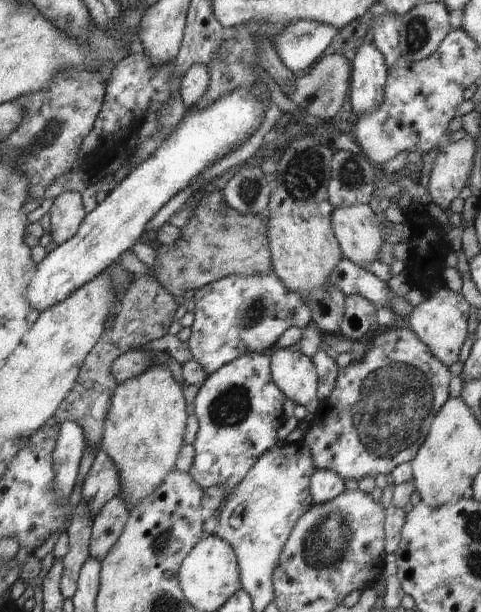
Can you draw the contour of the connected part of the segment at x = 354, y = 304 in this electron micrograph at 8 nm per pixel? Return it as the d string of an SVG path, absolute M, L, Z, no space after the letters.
M352 294L345 297L345 312L340 324L340 336L352 341L361 340L377 321L377 307L365 297Z

